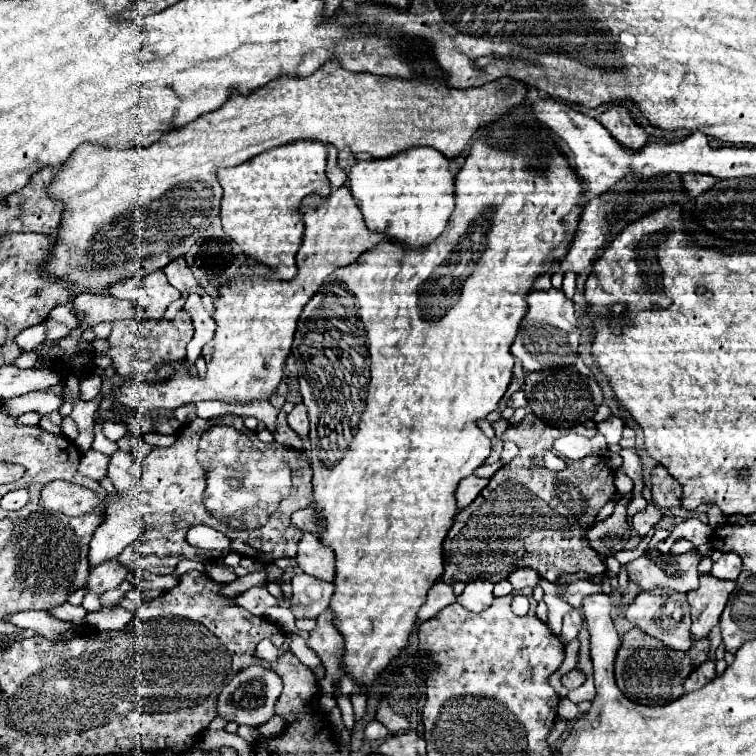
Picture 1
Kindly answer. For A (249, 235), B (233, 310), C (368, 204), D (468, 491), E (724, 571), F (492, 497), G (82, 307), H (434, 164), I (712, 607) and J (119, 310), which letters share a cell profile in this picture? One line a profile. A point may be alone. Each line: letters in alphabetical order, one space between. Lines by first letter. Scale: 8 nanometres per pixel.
A
B
C H
D
E
F
G J
I

